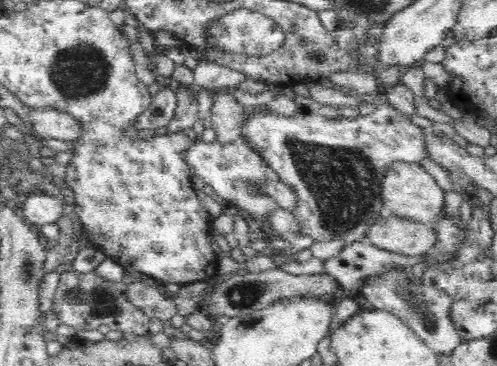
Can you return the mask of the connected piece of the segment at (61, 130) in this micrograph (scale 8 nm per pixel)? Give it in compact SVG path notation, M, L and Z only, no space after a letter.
M54 108L32 109L31 131L38 138L72 141L81 134L79 123L67 113Z

